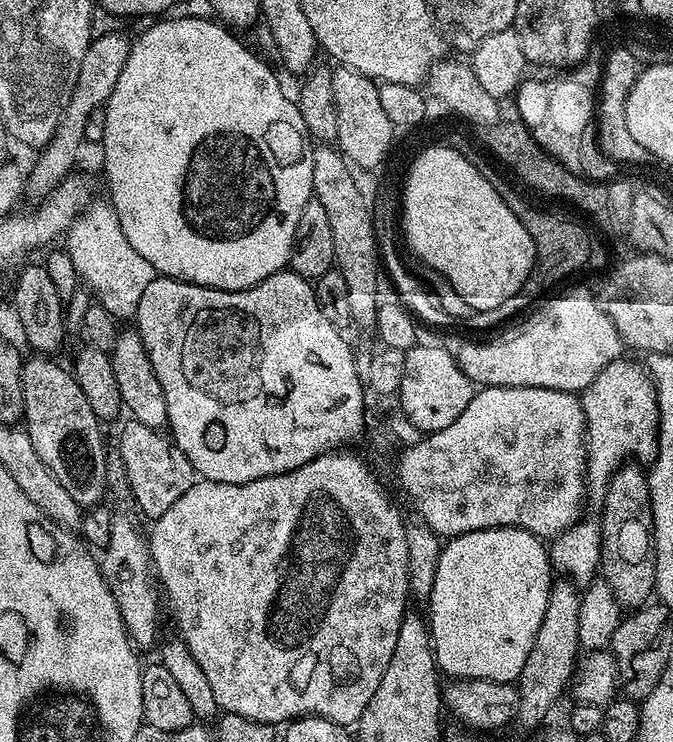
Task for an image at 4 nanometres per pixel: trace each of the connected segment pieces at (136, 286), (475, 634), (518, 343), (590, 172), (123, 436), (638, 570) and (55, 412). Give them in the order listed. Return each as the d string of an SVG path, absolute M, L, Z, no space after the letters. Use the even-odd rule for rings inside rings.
M89 203L88 207L72 224L66 233L66 251L74 262L77 277L88 288L95 303L105 308L117 321L131 321L136 315L136 307L146 294L146 286L157 279L158 273L126 242L126 234L122 234L122 226L118 222L118 214L111 203Z
M479 528L451 537L440 549L433 589L426 597L426 621L432 633L437 669L448 678L497 680L503 684L519 681L530 646L534 646L534 634L538 634L538 626L542 626L542 617L546 615L553 579L545 541L524 528Z
M568 288L545 304L535 305L536 313L516 324L512 332L497 340L472 340L455 349L456 364L470 378L473 385L486 388L545 388L563 392L581 393L610 362L621 359L622 341L614 322L604 313L599 299L588 288Z
M589 58L582 66L577 66L567 74L556 74L553 80L525 79L514 93L515 115L528 128L529 134L538 147L548 156L558 161L562 167L584 180L608 182L617 175L617 161L610 159L600 149L598 132L592 128L564 128L564 116L588 116L597 111L598 96L588 83L592 72L599 73L602 64L598 59Z
M134 419L127 421L128 425L120 432L120 449L118 455L124 467L124 479L127 491L132 491L136 504L149 518L166 514L186 490L194 483L192 464L182 454L171 435L165 434L159 428L142 426L142 422Z
M625 462L604 489L604 513L598 516L600 526L600 566L602 578L625 609L643 608L656 591L656 543L652 495L645 469L636 462Z
M44 354L24 360L22 394L24 395L23 427L28 433L38 458L50 466L50 470L66 486L70 498L82 506L101 503L108 488L109 449L104 449L104 436L100 433L102 421L90 410L82 386L67 367L55 364L55 359Z

